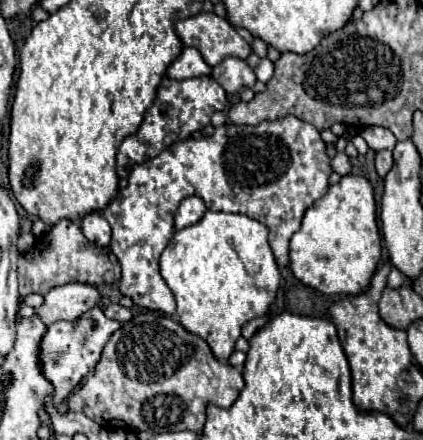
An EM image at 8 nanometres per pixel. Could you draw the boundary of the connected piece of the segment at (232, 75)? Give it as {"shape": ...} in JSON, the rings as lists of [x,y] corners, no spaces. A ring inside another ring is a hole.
{"shape":[[[226,57],[220,65],[212,69],[212,77],[226,93],[238,93],[248,87],[254,87],[256,83],[254,71],[248,67],[246,61],[238,57]]]}

